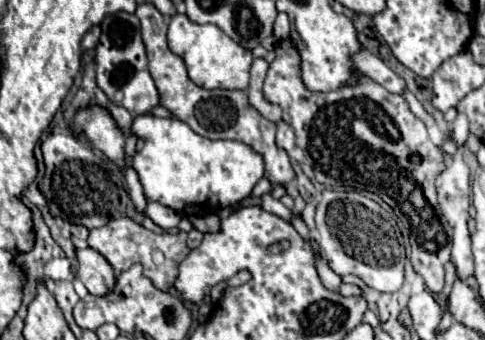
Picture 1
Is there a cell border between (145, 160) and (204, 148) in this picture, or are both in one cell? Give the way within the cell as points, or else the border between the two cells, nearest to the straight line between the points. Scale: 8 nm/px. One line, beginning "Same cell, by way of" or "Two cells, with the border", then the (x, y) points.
Same cell, by way of (146, 161), (158, 153)

